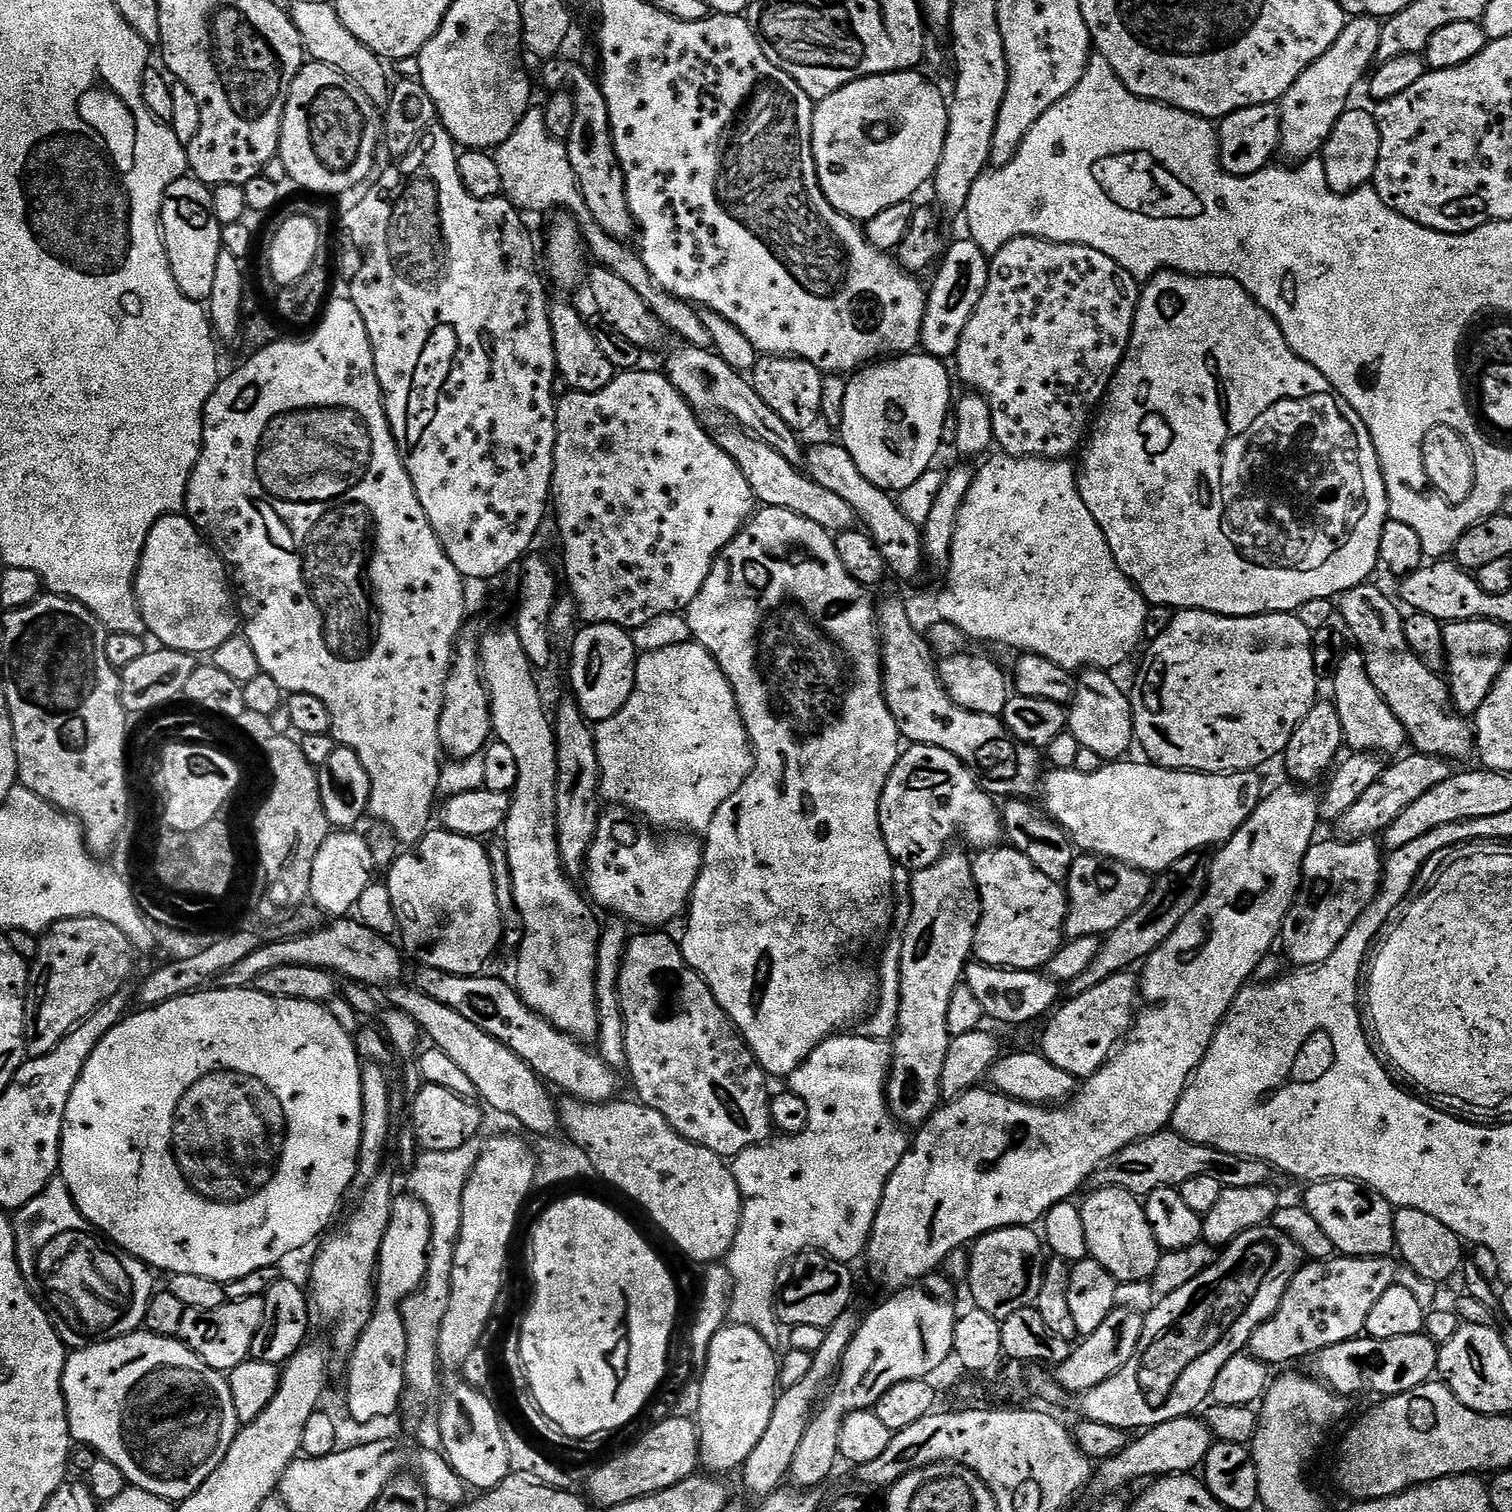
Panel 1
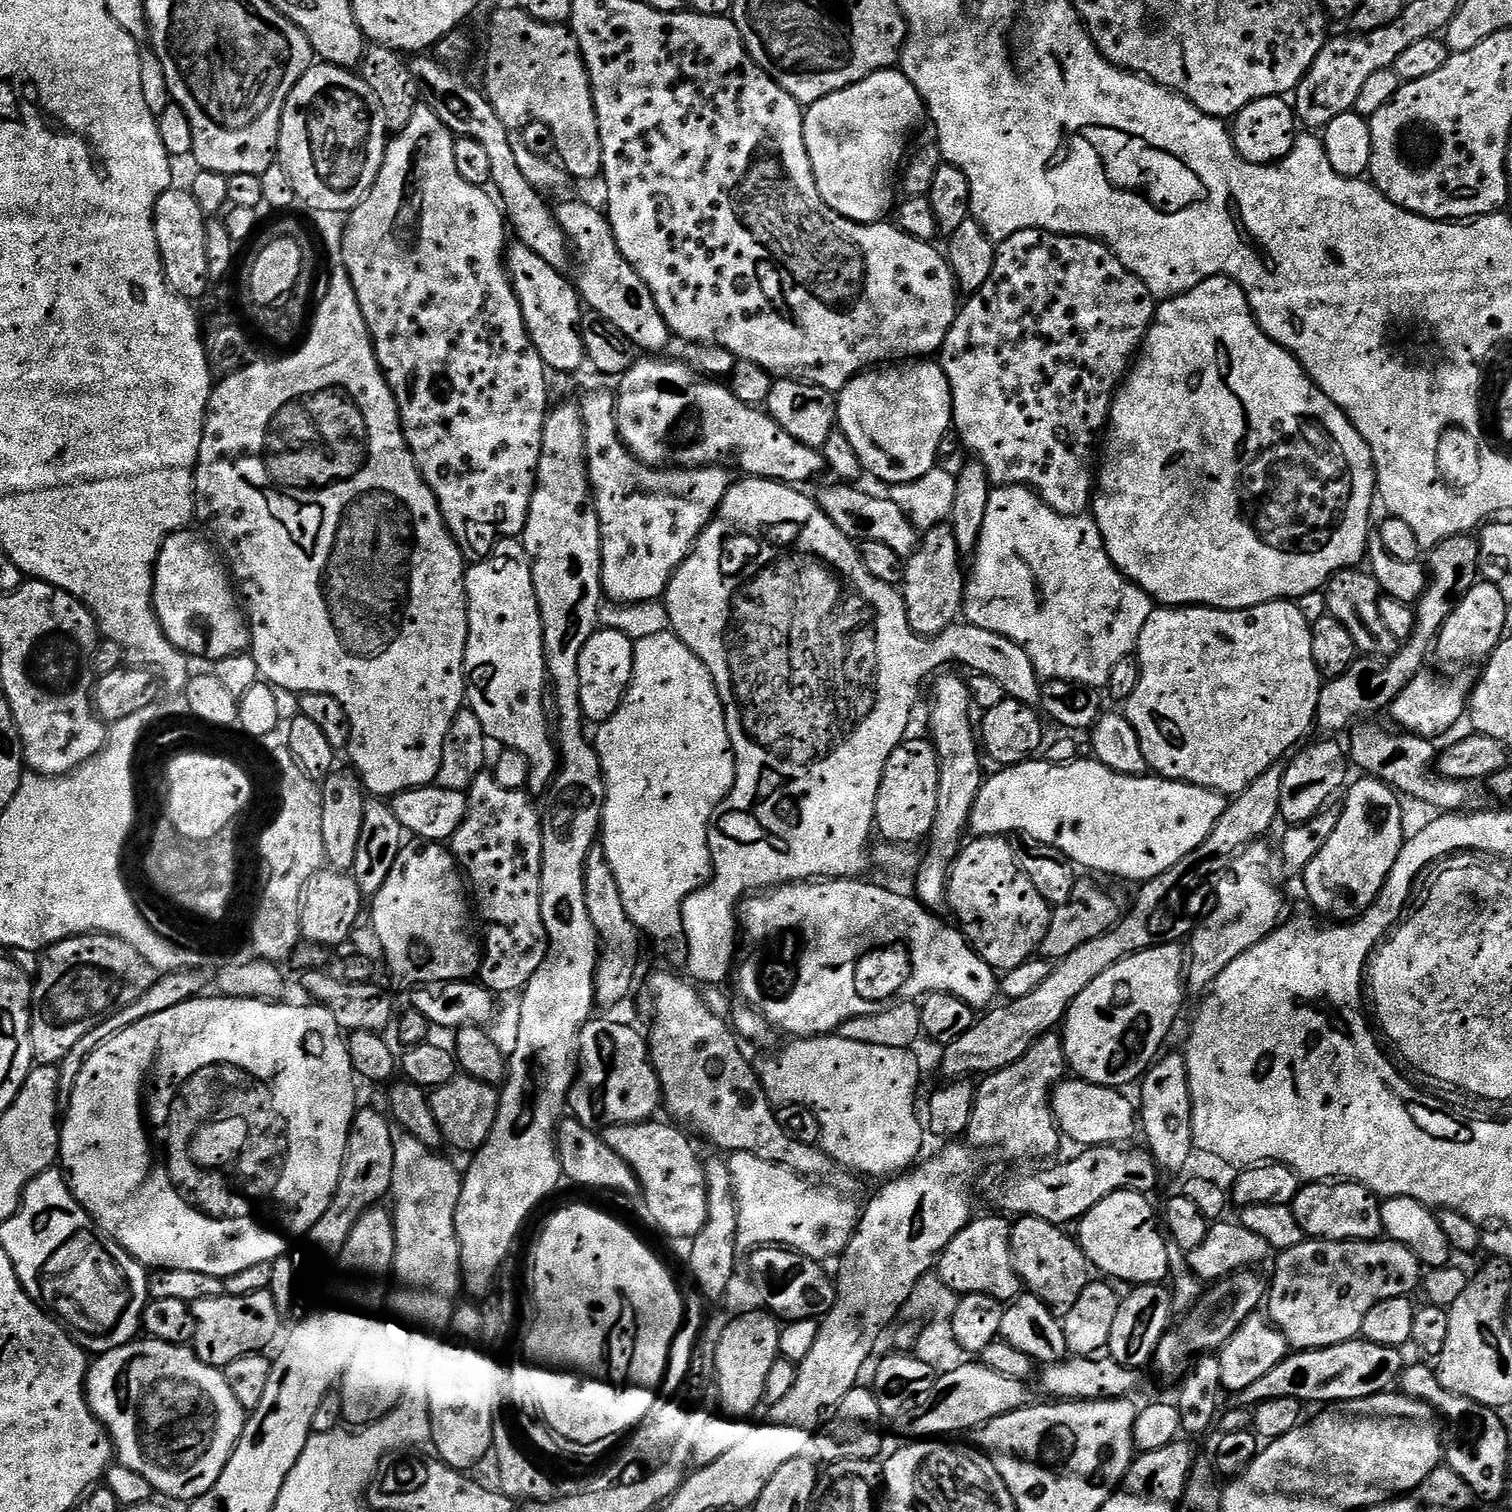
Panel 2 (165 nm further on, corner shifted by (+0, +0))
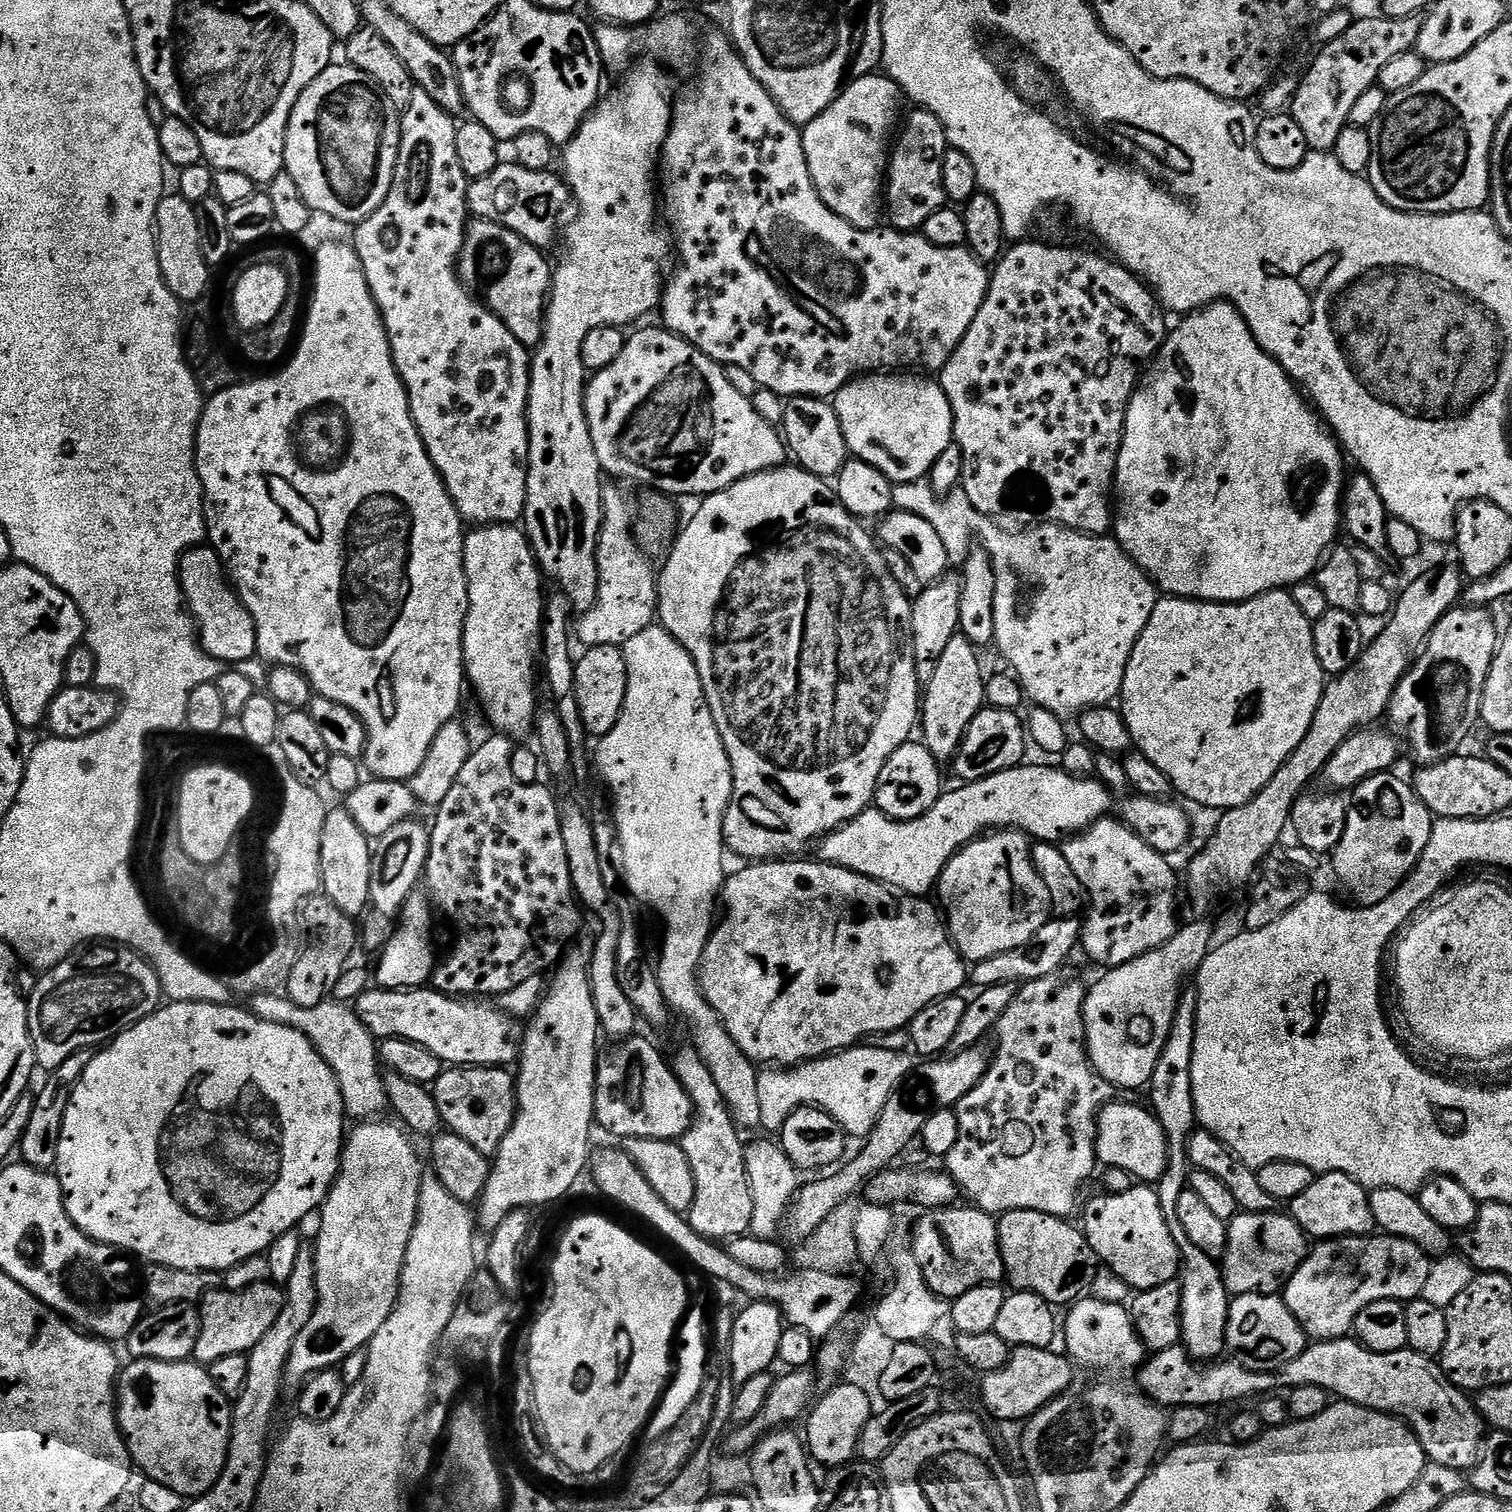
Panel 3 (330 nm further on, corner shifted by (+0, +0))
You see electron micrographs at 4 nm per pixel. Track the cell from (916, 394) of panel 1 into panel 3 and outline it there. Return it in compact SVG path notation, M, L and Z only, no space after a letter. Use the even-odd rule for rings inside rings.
M861 374L849 380L836 393L834 407L849 453L877 468L893 485L925 479L931 473L934 462L938 462L938 454L954 443L950 402L939 383L924 374Z

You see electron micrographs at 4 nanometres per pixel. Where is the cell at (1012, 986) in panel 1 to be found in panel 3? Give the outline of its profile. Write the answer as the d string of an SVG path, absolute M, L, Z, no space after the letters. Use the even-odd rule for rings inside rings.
M776 858L771 862L752 862L744 868L741 872L736 872L727 877L724 881L723 889L718 897L719 912L718 919L715 921L712 929L712 935L709 936L704 953L700 959L700 989L706 998L706 1002L710 1006L714 1006L714 1010L722 1018L722 1022L726 1026L726 1030L730 1034L730 1038L734 1038L734 1042L738 1042L738 1046L742 1050L742 1054L746 1054L752 1063L757 1066L795 1066L797 1064L807 1064L810 1060L819 1060L821 1056L830 1056L833 1052L842 1052L846 1048L859 1045L869 1036L875 1038L881 1033L894 1032L900 1029L907 1029L908 1025L912 1023L912 1019L921 1012L926 1006L930 1006L934 1001L941 1000L943 996L955 996L961 991L964 980L969 979L970 972L966 967L966 961L963 956L956 950L956 945L952 943L948 935L948 926L945 917L942 915L941 909L935 903L931 904L931 899L921 898L918 896L909 896L907 894L897 894L895 891L889 890L885 885L879 884L878 881L870 879L868 876L863 876L857 872L851 872L845 868L840 868L836 864L826 864L819 859L800 860L804 858Z

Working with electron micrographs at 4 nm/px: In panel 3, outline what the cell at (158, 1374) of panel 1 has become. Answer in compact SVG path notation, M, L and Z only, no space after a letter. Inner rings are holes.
M133 1359L128 1363L123 1365L118 1377L118 1419L120 1421L120 1431L124 1433L124 1442L128 1445L128 1452L132 1455L133 1465L139 1471L141 1468L145 1472L143 1474L145 1477L162 1482L162 1486L170 1486L170 1490L174 1490L186 1498L195 1498L204 1495L204 1493L210 1491L214 1486L214 1482L219 1478L220 1472L224 1469L224 1463L228 1457L228 1439L232 1436L233 1409L229 1397L224 1396L222 1390L218 1390L218 1386L214 1386L207 1367L201 1366L199 1363L189 1362L187 1360L166 1362L165 1360L137 1359Z

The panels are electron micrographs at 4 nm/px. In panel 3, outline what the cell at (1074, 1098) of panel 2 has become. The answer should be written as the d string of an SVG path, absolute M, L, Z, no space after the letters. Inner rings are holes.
M1106 1104L1096 1120L1096 1159L1108 1168L1129 1172L1140 1182L1159 1182L1168 1165L1168 1136L1147 1107Z

